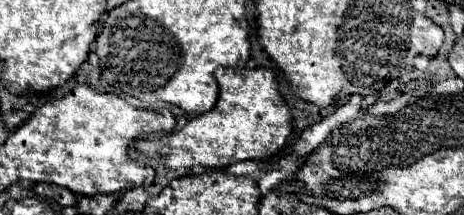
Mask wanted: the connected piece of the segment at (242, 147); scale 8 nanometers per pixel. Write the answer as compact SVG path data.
M220 67L216 69L214 77L218 83L218 101L212 111L194 117L178 133L166 135L162 139L138 141L136 151L146 157L156 157L160 165L170 169L222 169L246 159L268 161L270 157L274 157L292 135L292 115L282 101L274 71L264 67Z

